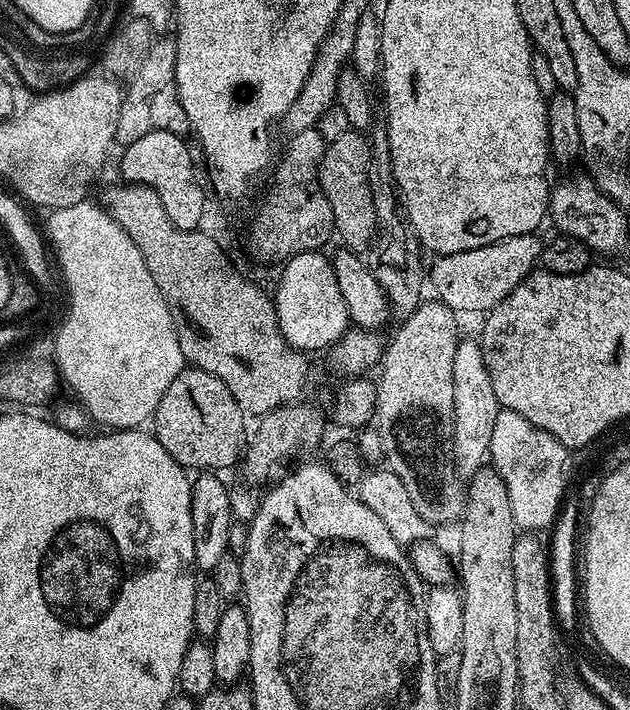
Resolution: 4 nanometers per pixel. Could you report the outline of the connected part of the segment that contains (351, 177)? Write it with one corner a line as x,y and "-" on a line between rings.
349,130
342,138
327,141
320,159
320,185
326,194
326,202
330,202
330,210
334,210
336,223
335,235
345,249
357,254
363,253
376,239
376,215
374,214
374,198
370,192
368,171
372,146
364,140
359,131

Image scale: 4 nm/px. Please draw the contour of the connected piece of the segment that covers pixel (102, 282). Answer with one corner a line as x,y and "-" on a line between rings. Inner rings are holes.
85,198
74,206
53,208
47,213
48,234
46,230
46,236
49,241
52,239
54,242
55,259
62,262
64,269
67,269
68,280
71,280
71,285
74,286
75,297
75,305
71,307
71,311
67,315
66,327
58,334
58,376
63,383
65,380
72,387
72,392
76,395
73,397
93,421
101,420
102,423
108,424
104,426
112,430
136,430
144,426
147,420
149,423
155,417
158,402
162,402
162,394
166,394
166,386
170,386
170,382
174,382
177,374
184,371
186,361
182,354
182,346
178,346
178,334
176,333
176,323
172,320
172,310
164,301
164,295
158,290
158,286
146,266
142,250
132,241
130,234
109,214
107,207
100,205
99,208
98,205
91,204
90,201
91,199
-
104,388
106,388
106,398
88,398
88,396
100,396
100,394
90,394
90,392
100,392

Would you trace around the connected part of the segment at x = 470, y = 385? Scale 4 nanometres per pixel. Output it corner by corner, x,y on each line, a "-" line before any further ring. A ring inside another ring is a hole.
461,339
454,350
454,406
452,407
452,434
450,452
461,473
477,472
489,459
490,434
494,434
494,421
502,409
494,398
494,385
486,370
482,350
475,339

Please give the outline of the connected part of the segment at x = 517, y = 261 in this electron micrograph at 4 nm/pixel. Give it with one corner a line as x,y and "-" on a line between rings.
527,232
514,238
502,238
474,250
458,254
436,256
430,264
430,288
435,299
441,300
447,308
457,314
480,312
487,314
518,282
522,282
540,264
542,240
539,235

